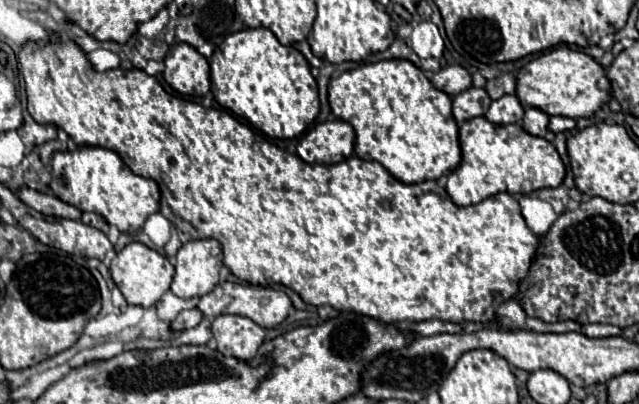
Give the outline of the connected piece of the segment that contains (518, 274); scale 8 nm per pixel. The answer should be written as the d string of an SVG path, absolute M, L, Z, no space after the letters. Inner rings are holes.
M68 41L68 43L48 43L44 47L36 43L26 43L18 55L20 73L26 83L26 95L28 95L28 113L38 123L54 123L56 127L64 129L76 145L94 145L104 147L110 151L116 151L122 161L136 173L148 179L154 179L160 187L160 213L182 233L190 235L192 239L204 239L212 237L222 245L224 251L224 265L242 281L248 281L252 285L284 285L294 289L304 303L310 303L314 307L320 305L332 305L338 311L352 311L358 315L372 317L380 323L394 325L402 321L428 321L428 319L440 319L440 321L472 321L472 323L490 323L498 321L496 309L514 299L518 295L518 285L528 277L532 257L540 245L540 237L532 233L520 213L518 201L510 193L496 193L478 205L470 207L458 207L450 201L448 193L436 183L436 181L422 181L422 183L402 183L394 179L380 163L376 161L362 161L358 157L348 157L346 161L340 161L336 165L310 165L304 163L300 157L290 155L282 151L280 147L268 143L264 137L258 137L252 127L232 117L228 111L222 109L206 109L198 103L184 101L182 97L168 95L162 85L146 75L140 69L110 69L104 73L96 73L90 63L86 61L84 51Z

